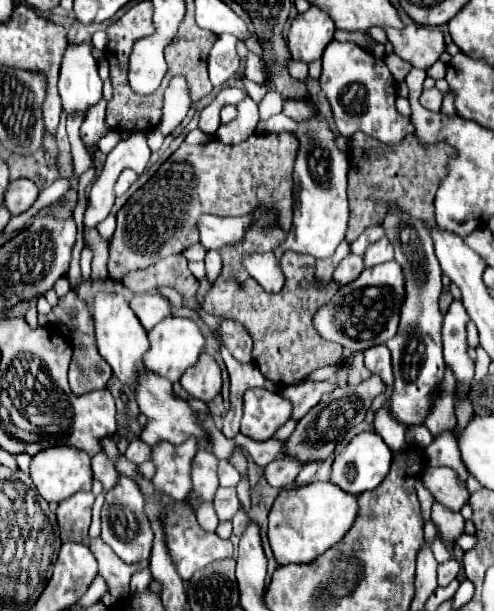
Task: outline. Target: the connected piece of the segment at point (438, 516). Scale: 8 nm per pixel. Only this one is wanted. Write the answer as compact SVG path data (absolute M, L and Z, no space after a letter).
M437 501L433 503L431 519L435 521L441 539L447 541L447 543L451 543L451 545L455 545L457 537L459 537L459 535L463 533L463 529L465 529L465 519L463 519L459 513L453 513L451 509L439 505Z

